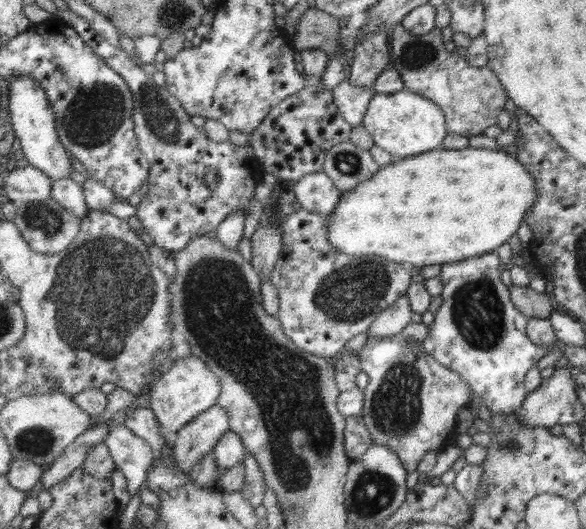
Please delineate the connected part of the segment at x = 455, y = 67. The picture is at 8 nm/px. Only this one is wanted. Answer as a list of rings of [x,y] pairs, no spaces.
[[[400,23],[395,24],[388,32],[389,54],[391,60],[389,68],[396,70],[403,86],[413,94],[423,96],[431,101],[443,113],[447,133],[469,138],[481,135],[488,126],[496,123],[497,115],[503,110],[507,100],[504,89],[496,76],[487,67],[468,65],[462,56],[446,51],[440,35],[440,28],[434,27],[430,32],[421,35],[410,34]]]

